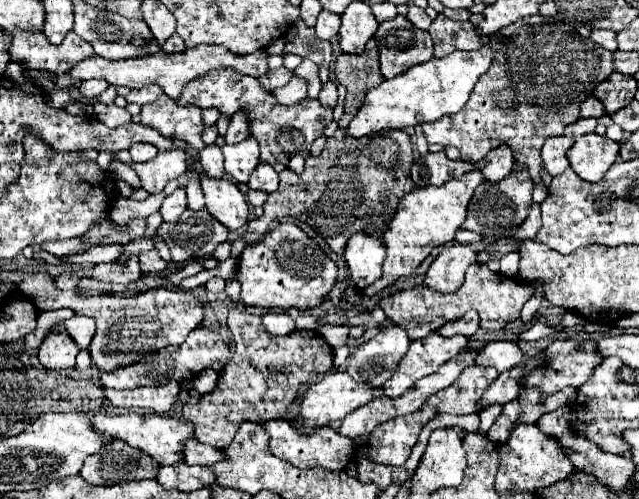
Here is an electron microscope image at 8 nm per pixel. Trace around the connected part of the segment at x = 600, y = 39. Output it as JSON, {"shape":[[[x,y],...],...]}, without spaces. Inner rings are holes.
{"shape":[[[592,30],[590,36],[596,44],[608,48],[608,50],[618,50],[618,42],[616,42],[616,34],[612,30]]]}

